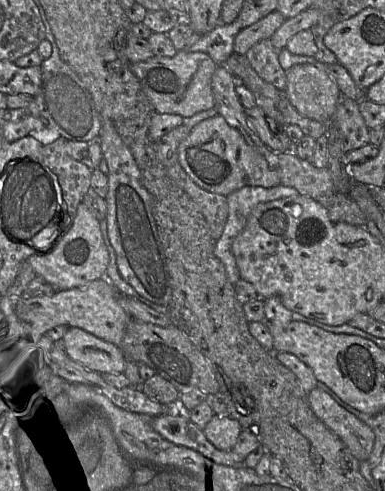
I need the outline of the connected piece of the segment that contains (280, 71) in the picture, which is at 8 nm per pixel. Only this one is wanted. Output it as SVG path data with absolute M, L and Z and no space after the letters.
M264 39L252 46L245 55L263 80L285 91L286 71L279 63L279 51L273 47L270 39Z

